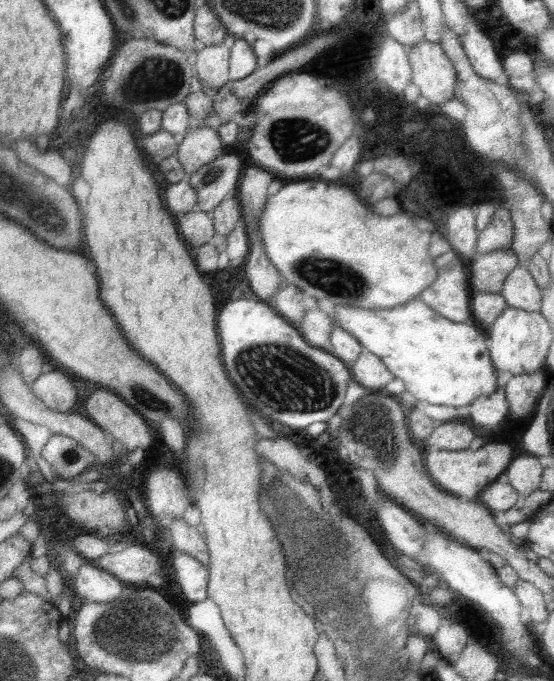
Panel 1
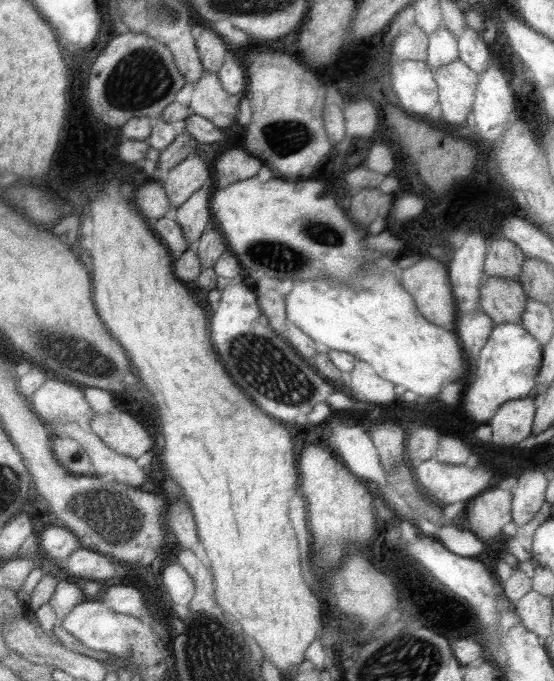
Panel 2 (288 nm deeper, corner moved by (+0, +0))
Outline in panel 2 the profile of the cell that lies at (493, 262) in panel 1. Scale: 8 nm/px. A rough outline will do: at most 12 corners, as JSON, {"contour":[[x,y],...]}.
{"contour":[[483,276],[477,308],[495,324],[521,324],[527,294],[517,278]]}

